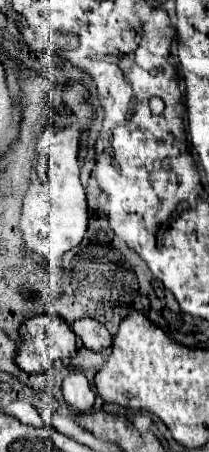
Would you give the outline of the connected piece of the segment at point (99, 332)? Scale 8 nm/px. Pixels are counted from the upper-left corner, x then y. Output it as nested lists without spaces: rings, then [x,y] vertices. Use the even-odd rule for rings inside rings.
[[[80,318],[72,324],[74,334],[82,340],[88,350],[102,352],[112,346],[112,334],[94,318]]]

